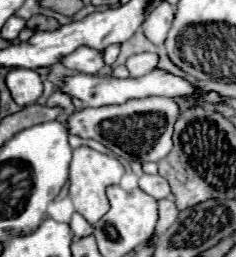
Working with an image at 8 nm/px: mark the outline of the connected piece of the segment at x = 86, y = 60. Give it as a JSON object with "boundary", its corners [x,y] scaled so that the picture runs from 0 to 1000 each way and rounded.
{"boundary":[[[347,179],[322,202],[305,202],[280,226],[263,226],[263,249],[280,265],[297,265],[297,272],[356,280],[356,288],[415,288],[424,265],[441,257],[432,210],[415,195],[381,195],[373,179]]]}

